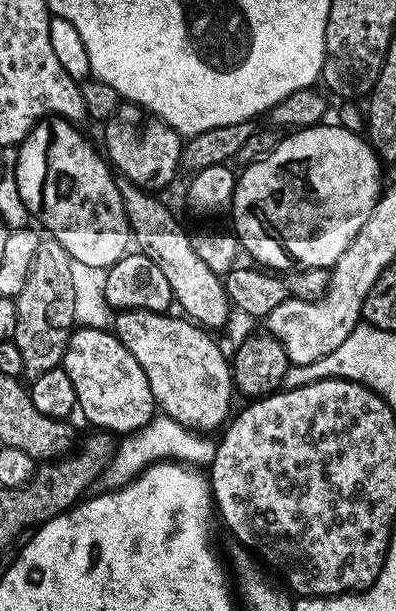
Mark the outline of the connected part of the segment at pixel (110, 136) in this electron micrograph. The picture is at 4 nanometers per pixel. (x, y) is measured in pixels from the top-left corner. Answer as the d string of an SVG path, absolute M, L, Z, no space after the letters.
M121 103L111 118L103 121L104 148L111 167L123 179L145 192L159 193L176 176L181 169L182 137L164 121L153 116L151 112L138 104Z

